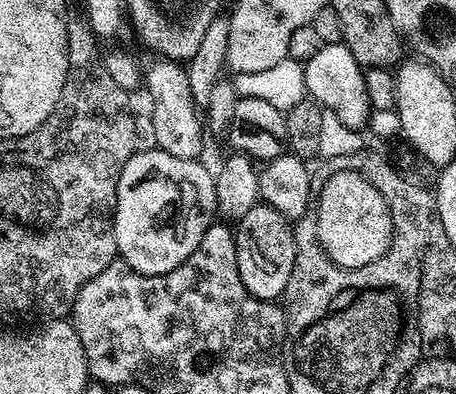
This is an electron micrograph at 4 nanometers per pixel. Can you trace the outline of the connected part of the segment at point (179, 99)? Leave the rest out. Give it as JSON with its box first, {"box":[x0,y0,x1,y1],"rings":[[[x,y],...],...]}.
{"box":[143,59,203,161],"rings":[[[160,59],[150,69],[143,73],[143,85],[149,88],[149,97],[157,110],[153,113],[153,137],[156,148],[162,149],[167,155],[175,155],[175,159],[187,159],[188,161],[200,158],[201,153],[201,129],[203,133],[203,119],[199,114],[196,103],[191,95],[191,83],[187,83],[187,68],[184,64],[168,59]]]}

